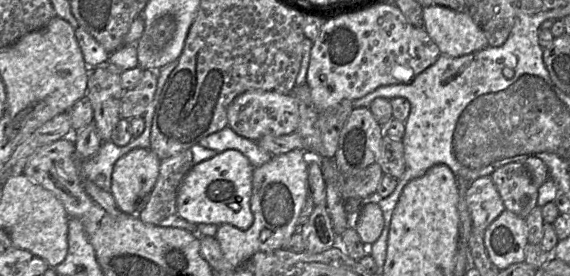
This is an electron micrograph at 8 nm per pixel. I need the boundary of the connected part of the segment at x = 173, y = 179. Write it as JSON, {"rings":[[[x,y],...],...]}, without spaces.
{"rings":[[[186,149],[160,161],[159,176],[148,197],[146,206],[137,212],[146,224],[160,227],[175,227],[197,233],[197,225],[183,219],[177,212],[179,187],[193,167],[191,149]]]}

